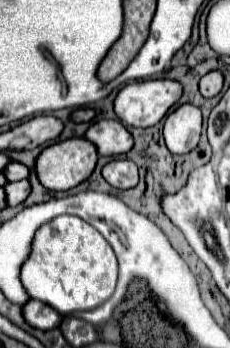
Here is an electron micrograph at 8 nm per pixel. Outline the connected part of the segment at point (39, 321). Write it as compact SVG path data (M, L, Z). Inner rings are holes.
M30 300L26 306L24 306L24 318L30 326L34 328L40 328L40 330L52 330L52 328L58 328L60 322L62 322L62 314L56 312L52 306L44 304L44 302L38 302L38 300Z

